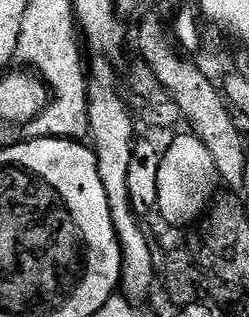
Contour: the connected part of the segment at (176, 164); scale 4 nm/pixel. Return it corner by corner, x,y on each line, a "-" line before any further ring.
186,132
175,138
162,151
157,172
157,214
160,214
171,226
187,226
198,223
204,217
209,203
216,197
215,185
221,179
213,164
213,156
209,156
209,148
194,133

